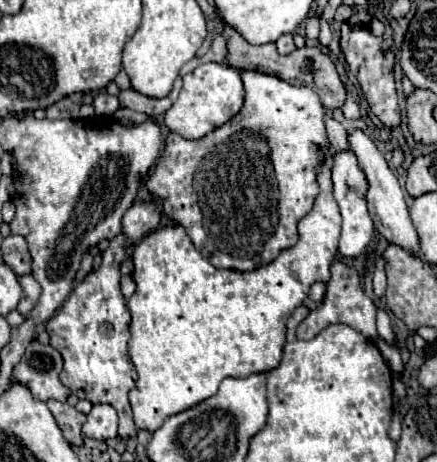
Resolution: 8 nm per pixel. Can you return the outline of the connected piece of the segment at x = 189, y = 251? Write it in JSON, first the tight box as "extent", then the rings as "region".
{"extent":[129,146,341,432],"region":[[[325,146],[323,148],[323,158],[321,158],[321,164],[319,164],[319,172],[317,172],[317,182],[319,182],[319,196],[315,200],[315,206],[313,210],[299,222],[299,242],[291,248],[285,248],[271,264],[265,264],[261,268],[255,268],[251,272],[237,272],[237,270],[221,270],[221,268],[215,268],[211,266],[193,246],[193,242],[189,240],[187,232],[181,228],[181,226],[165,226],[165,228],[159,228],[151,234],[147,234],[133,250],[133,264],[135,264],[135,270],[133,270],[133,280],[137,284],[137,290],[135,294],[129,298],[129,310],[131,310],[131,324],[129,324],[129,332],[131,332],[131,338],[129,338],[129,356],[135,364],[135,370],[137,370],[137,386],[129,392],[129,402],[131,402],[131,410],[133,410],[133,422],[137,428],[141,430],[149,430],[149,432],[155,432],[165,418],[173,416],[173,414],[179,414],[187,408],[193,408],[195,404],[211,398],[219,384],[225,380],[225,378],[247,378],[251,374],[265,374],[273,368],[277,368],[277,362],[281,362],[281,350],[285,346],[285,324],[291,316],[291,312],[303,302],[303,298],[307,296],[309,288],[313,282],[327,282],[329,280],[329,268],[331,268],[331,262],[333,262],[333,256],[337,254],[337,242],[339,242],[339,232],[341,232],[341,212],[339,212],[339,206],[333,198],[333,180],[331,180],[331,168],[333,168],[333,148],[331,146]]]}

